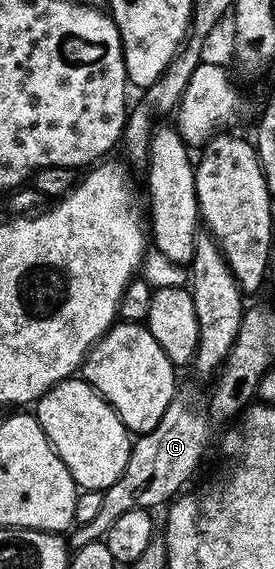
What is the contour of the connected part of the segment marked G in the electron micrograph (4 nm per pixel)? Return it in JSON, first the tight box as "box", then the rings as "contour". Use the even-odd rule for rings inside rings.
{"box":[70,390,211,548],"contour":[[[180,390],[169,409],[165,409],[165,417],[157,421],[157,429],[138,436],[132,442],[125,473],[121,473],[121,477],[117,477],[117,481],[113,481],[113,485],[103,492],[101,509],[96,516],[70,532],[70,546],[77,548],[100,542],[113,521],[117,521],[121,513],[129,513],[129,509],[156,509],[170,504],[186,488],[183,486],[198,469],[210,439],[211,415],[206,405],[199,400],[197,392]]]}

